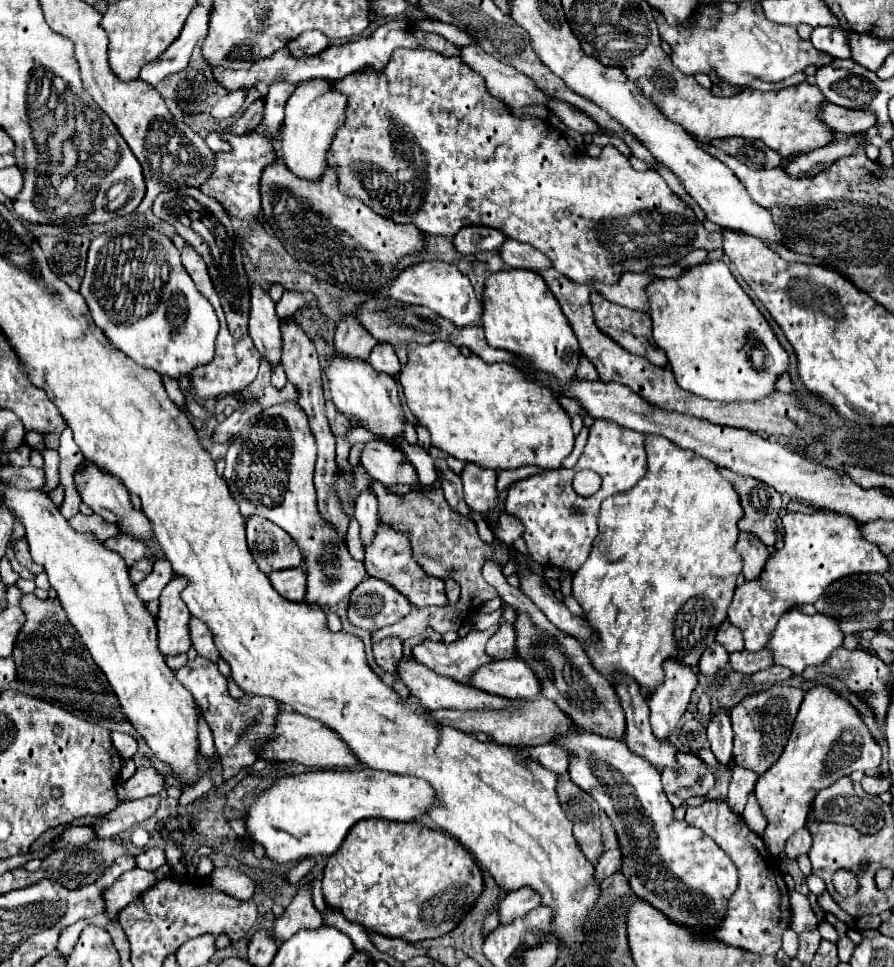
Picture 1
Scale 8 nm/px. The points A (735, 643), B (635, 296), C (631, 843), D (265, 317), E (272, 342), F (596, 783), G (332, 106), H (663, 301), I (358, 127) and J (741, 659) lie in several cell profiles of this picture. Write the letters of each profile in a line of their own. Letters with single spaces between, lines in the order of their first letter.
A
B
C F
D E
G
H
I
J

